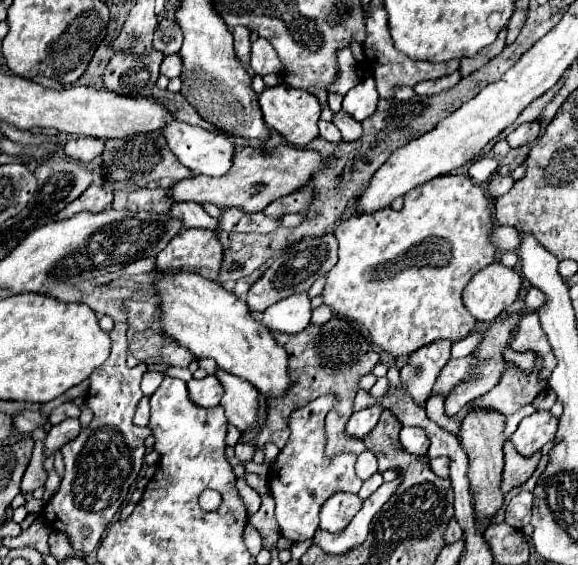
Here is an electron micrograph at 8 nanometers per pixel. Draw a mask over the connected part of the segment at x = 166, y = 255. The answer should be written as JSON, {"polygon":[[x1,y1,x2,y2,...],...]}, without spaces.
{"polygon":[[182,230,178,232,168,246,156,254,156,272,176,272,176,270,194,270,210,268,218,274,222,262,222,244,216,238,216,232,210,230]]}

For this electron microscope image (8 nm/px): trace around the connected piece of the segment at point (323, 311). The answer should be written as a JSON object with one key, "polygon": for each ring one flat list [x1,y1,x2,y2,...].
{"polygon":[[326,304,318,306,318,308,314,310,314,314,312,314,312,322,314,322,314,324,324,324,324,322,328,322,330,318,332,318,332,310,330,310,330,306,326,306]]}

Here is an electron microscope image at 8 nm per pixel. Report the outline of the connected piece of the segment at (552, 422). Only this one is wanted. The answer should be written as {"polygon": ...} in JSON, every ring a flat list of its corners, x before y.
{"polygon":[[536,410,532,416,524,418,518,430,510,436,516,450,526,458,540,452,540,448,554,440,558,428,558,418,552,418,548,412]]}

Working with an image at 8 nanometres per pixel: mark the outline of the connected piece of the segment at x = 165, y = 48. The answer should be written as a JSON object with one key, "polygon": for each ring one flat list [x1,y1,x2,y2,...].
{"polygon":[[164,18,154,32,154,50,160,50,164,56,178,52,182,46,182,32,174,20]]}

